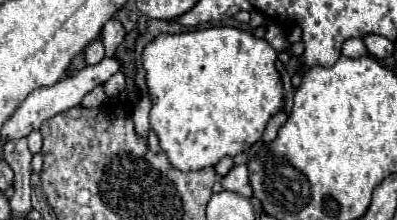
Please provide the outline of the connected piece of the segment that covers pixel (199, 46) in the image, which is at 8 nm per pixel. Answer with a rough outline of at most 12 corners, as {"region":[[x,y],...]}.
{"region":[[209,27],[145,45],[151,127],[179,171],[257,143],[277,51]]}

